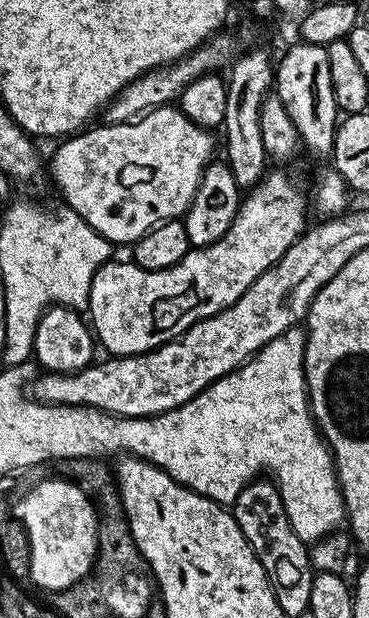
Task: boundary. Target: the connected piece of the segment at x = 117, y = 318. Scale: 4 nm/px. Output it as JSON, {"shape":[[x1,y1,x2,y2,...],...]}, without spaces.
{"shape":[[285,170,277,171,281,172,270,171,248,189,223,238,219,238,214,244,208,244,206,248,190,247,188,254,175,266,163,270,143,270,138,264,124,264,118,258,113,258,99,269,91,282,87,320,95,333,96,343,100,347,102,344,109,356,138,356,171,342,176,336,184,334,195,322,206,320,231,307,270,266,283,258,285,251,307,227,307,192]]}

